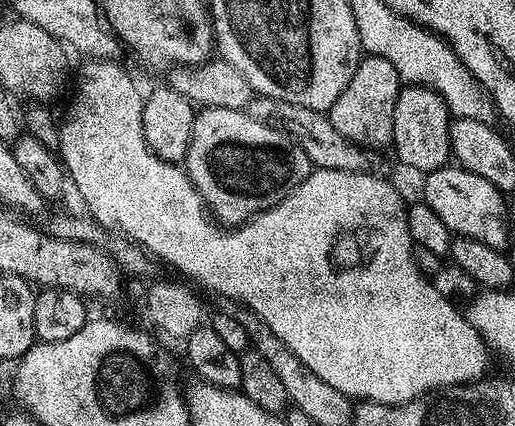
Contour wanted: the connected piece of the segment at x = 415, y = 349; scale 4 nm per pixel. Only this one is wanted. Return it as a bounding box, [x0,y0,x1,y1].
[58,60,490,406]

